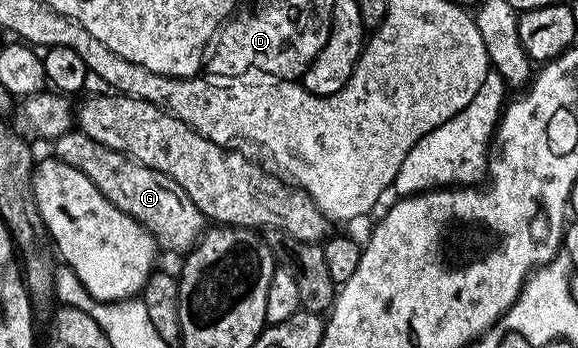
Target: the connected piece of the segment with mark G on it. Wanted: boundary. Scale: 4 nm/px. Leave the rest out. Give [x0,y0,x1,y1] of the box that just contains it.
[54,129,206,253]

